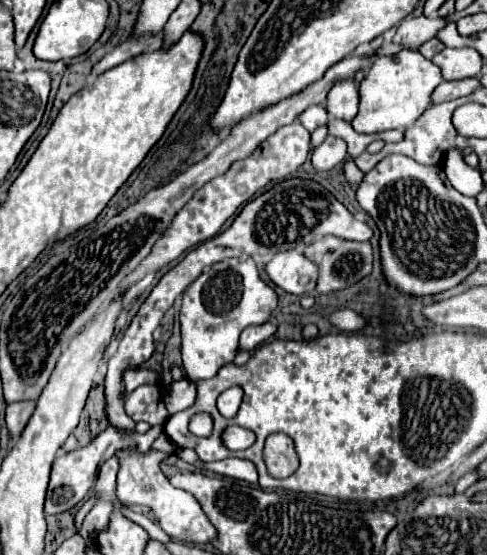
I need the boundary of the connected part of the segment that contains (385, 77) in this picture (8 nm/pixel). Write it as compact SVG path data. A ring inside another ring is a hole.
M401 51L391 57L375 59L365 79L359 83L359 113L351 121L357 133L377 133L385 129L407 129L411 127L427 107L431 107L431 95L443 81L441 69L425 59L419 51Z

